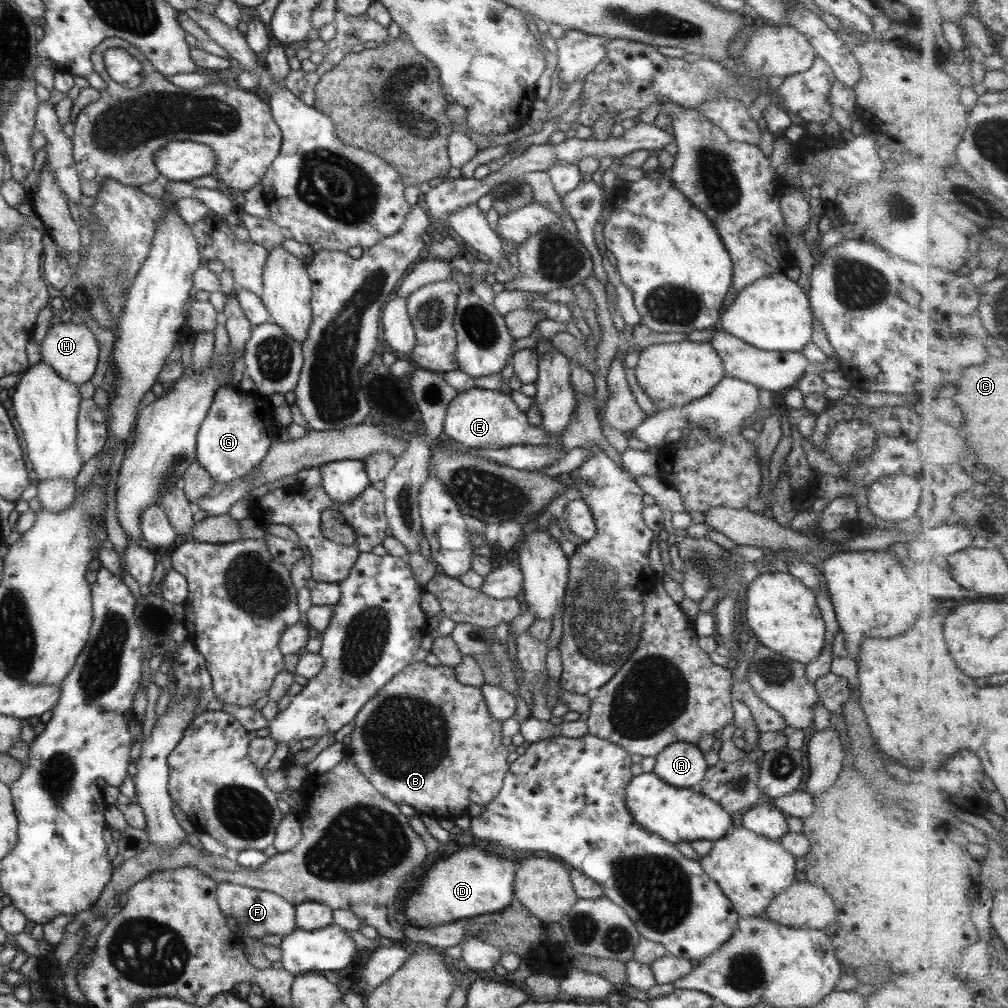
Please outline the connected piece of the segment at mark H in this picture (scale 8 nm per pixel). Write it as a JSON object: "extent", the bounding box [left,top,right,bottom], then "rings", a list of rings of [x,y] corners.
{"extent":[39,322,99,386],"rings":[[[61,322],[51,325],[47,330],[45,338],[41,340],[39,345],[39,352],[41,353],[40,360],[43,360],[49,368],[53,368],[53,372],[57,372],[56,374],[61,379],[79,386],[83,382],[89,381],[93,376],[99,348],[97,341],[87,327]]]}

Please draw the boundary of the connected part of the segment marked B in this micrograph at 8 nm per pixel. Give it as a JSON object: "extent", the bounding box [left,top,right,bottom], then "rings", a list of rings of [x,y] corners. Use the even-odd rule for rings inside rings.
{"extent":[346,661,509,820],"rings":[[[412,661],[408,666],[405,666],[401,672],[393,675],[393,678],[384,684],[375,692],[375,696],[370,698],[361,708],[360,712],[352,721],[353,731],[350,733],[350,742],[346,747],[347,755],[353,761],[357,770],[363,777],[373,785],[375,790],[388,798],[393,804],[407,804],[411,806],[417,814],[426,814],[430,818],[436,820],[453,819],[458,816],[468,815],[467,808],[469,804],[478,804],[485,806],[493,798],[497,797],[499,789],[502,787],[503,777],[509,768],[509,763],[506,762],[507,749],[501,744],[501,721],[493,721],[487,713],[487,704],[483,696],[481,696],[480,688],[474,686],[465,686],[454,675],[454,668],[447,666],[428,666],[424,662]]]}

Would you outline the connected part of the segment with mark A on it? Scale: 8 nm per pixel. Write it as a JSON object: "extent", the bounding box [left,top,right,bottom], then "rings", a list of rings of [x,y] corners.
{"extent":[652,742,707,789],"rings":[[[673,742],[654,756],[652,773],[677,788],[690,789],[704,776],[707,765],[703,753],[693,743]]]}

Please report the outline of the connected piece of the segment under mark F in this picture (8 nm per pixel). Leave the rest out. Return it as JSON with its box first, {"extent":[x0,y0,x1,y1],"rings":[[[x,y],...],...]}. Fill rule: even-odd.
{"extent":[215,882,295,940],"rings":[[[217,882],[215,890],[217,907],[224,916],[231,916],[237,926],[242,930],[242,935],[260,940],[268,934],[277,934],[283,940],[285,935],[289,935],[295,926],[294,906],[283,900],[281,896],[267,890],[249,888],[249,886],[239,886],[231,882]]]}

